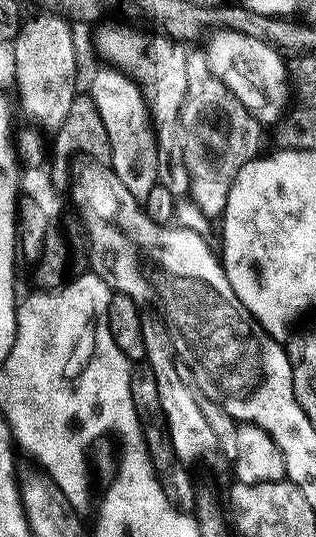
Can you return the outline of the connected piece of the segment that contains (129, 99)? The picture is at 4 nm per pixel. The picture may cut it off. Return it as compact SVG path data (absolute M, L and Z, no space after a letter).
M108 66L101 70L103 72L95 74L88 92L94 96L100 118L106 127L105 139L110 142L108 164L130 194L138 192L139 202L149 201L157 185L154 183L158 180L158 144L154 141L156 133L148 117L146 101L142 99L142 92L134 81Z

